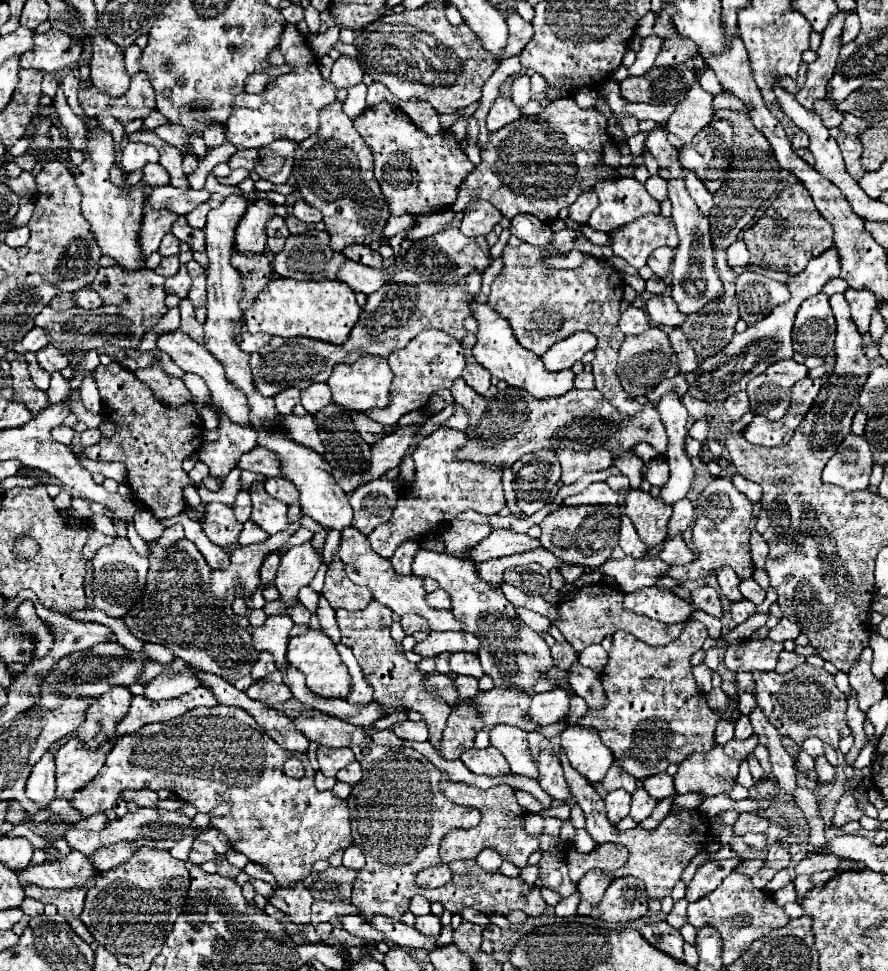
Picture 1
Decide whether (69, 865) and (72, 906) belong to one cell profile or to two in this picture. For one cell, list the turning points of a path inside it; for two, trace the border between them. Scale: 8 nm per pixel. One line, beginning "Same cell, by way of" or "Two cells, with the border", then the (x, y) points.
Two cells, with the border (25, 889), (27, 885), (36, 885), (45, 889), (68, 889), (77, 885), (84, 885), (85, 881), (90, 876), (93, 876), (93, 873), (97, 873)

